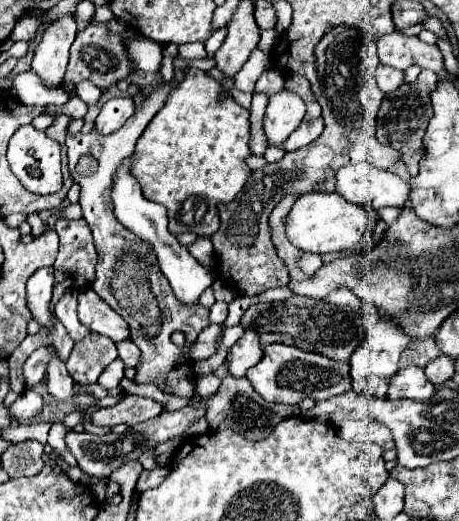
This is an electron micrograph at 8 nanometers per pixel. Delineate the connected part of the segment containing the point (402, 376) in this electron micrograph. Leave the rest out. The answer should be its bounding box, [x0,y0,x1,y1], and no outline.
[388,365,436,401]

